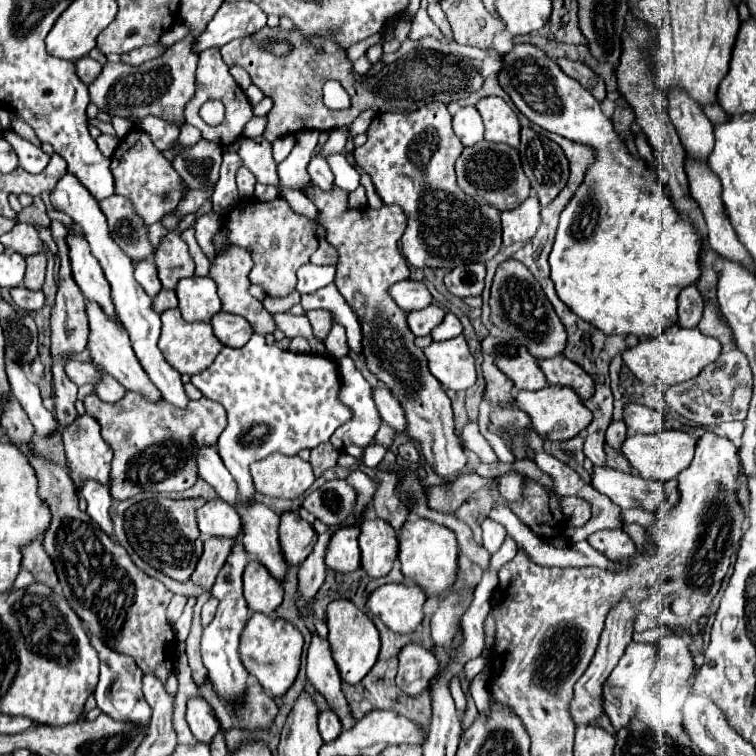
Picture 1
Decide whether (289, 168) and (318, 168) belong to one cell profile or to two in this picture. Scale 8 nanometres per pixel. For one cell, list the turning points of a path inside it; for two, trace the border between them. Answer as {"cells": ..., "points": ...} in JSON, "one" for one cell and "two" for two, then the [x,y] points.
{"cells":"two","points":[[310,183],[311,177],[307,172],[307,166],[309,165],[309,162],[311,161],[311,158],[314,155]]}

